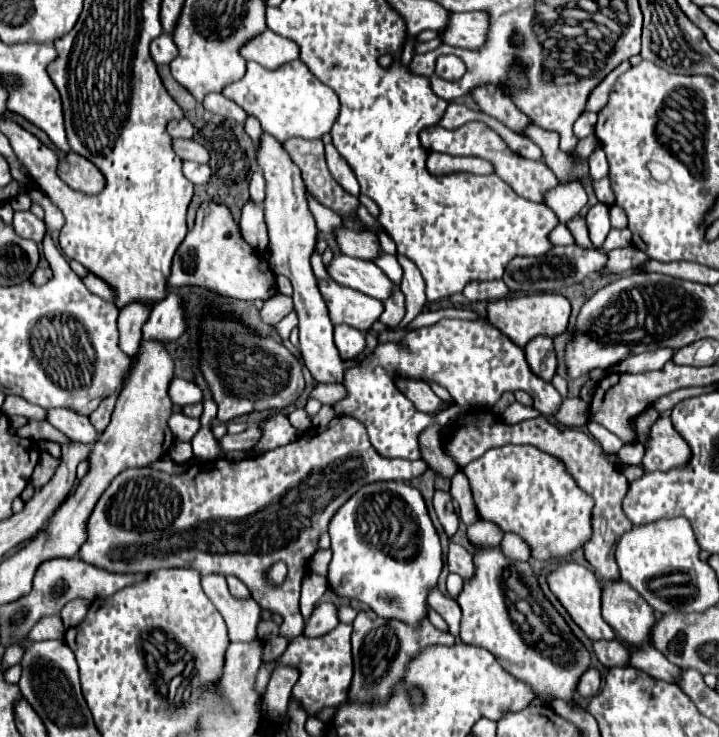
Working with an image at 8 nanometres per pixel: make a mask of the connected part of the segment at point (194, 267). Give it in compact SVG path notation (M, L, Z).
M204 202L198 208L194 226L174 254L168 284L174 288L200 286L236 300L266 302L278 294L274 272L260 268L260 252L242 238L240 226L228 206L218 202Z

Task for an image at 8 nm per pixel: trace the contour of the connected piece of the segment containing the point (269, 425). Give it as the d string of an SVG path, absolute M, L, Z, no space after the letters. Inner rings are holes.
M282 412L262 420L260 430L262 430L262 436L256 442L256 446L252 448L252 450L258 450L258 452L268 452L272 448L286 446L286 444L294 442L296 436L298 436L294 426L288 422L288 416L282 414Z

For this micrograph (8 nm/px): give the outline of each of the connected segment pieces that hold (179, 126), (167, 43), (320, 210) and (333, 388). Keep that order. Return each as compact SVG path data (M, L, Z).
M188 118L172 120L172 122L168 122L168 134L172 138L192 138L194 136L194 126L188 122Z
M160 34L156 40L152 40L150 54L156 64L170 64L172 58L176 58L176 44L172 42L172 36Z
M306 191L306 198L308 198L308 206L310 206L310 210L312 210L312 216L314 216L314 220L316 220L316 228L318 228L322 234L330 234L332 228L336 228L338 224L342 226L342 218L340 218L334 210L322 206L308 191Z
M317 384L308 396L319 400L322 404L333 405L346 396L346 390L340 384Z

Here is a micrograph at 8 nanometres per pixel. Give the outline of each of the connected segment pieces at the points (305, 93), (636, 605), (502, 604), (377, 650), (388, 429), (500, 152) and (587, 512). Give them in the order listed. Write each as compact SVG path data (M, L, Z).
M246 62L246 74L240 82L228 84L222 94L234 100L248 116L258 118L264 134L270 134L278 142L288 138L322 138L332 130L340 112L340 102L332 88L324 86L308 68L300 62L286 62L276 70L268 70L256 62Z
M600 580L602 586L602 618L630 646L650 644L650 628L654 610L636 590L622 580Z
M500 548L478 550L474 556L476 576L464 582L464 590L460 594L460 608L462 608L462 622L460 622L460 640L464 644L486 648L494 654L494 658L514 674L516 678L524 680L534 688L534 692L548 692L554 698L562 698L574 702L572 692L580 680L580 676L590 668L590 654L574 638L564 618L554 610L554 606L544 598L542 590L538 588L536 576L528 562L512 562L502 554Z
M372 610L358 612L356 620L352 622L352 656L354 656L354 680L348 692L348 700L358 700L358 702L380 702L382 698L386 700L392 694L392 686L396 686L402 680L402 674L414 654L418 650L432 646L432 644L442 644L442 646L452 646L454 636L448 632L442 632L434 628L426 618L420 622L420 626L408 626L406 622L400 620L386 620L380 618Z
M440 320L434 326L408 332L404 344L406 348L392 342L378 344L378 348L364 358L362 366L348 368L344 372L344 386L348 390L348 396L332 406L336 414L352 416L364 422L372 446L384 458L420 460L422 454L418 436L424 428L438 422L438 418L418 412L414 404L396 390L396 376L434 380L442 384L450 392L454 402L464 410L478 406L492 408L504 392L514 390L524 390L528 394L532 392L536 410L542 416L554 416L562 404L558 390L554 390L552 384L542 382L528 370L524 354L518 354L524 350L500 330L496 330L488 320Z
M471 121L464 124L460 130L454 130L454 132L444 130L439 125L428 127L420 132L420 144L426 150L444 152L450 156L476 156L476 158L488 160L493 165L496 176L500 176L516 194L520 194L522 198L532 200L532 202L544 202L544 194L558 186L554 172L542 160L530 160L518 156L484 122Z
M500 446L488 450L478 460L470 462L464 468L466 478L470 480L470 490L474 496L476 512L480 520L494 522L502 532L514 532L518 534L530 548L532 558L536 560L554 560L570 554L572 550L580 548L590 538L590 518L592 518L592 506L594 500L582 492L572 476L566 472L564 464L546 454L540 452L534 446Z

